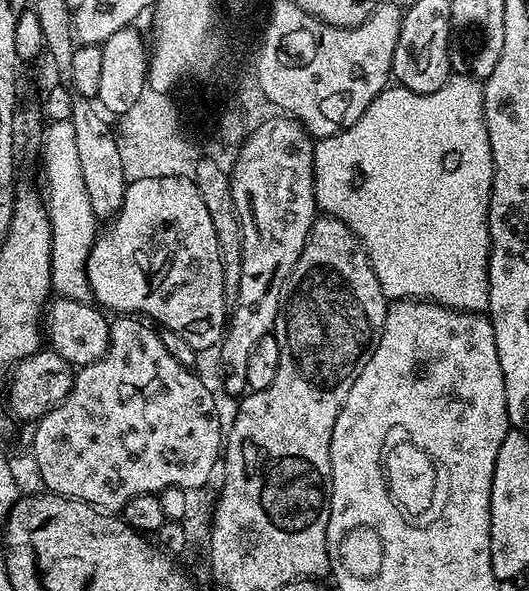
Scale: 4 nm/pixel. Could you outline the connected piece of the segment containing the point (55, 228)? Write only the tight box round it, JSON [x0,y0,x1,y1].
[42,121,100,302]

